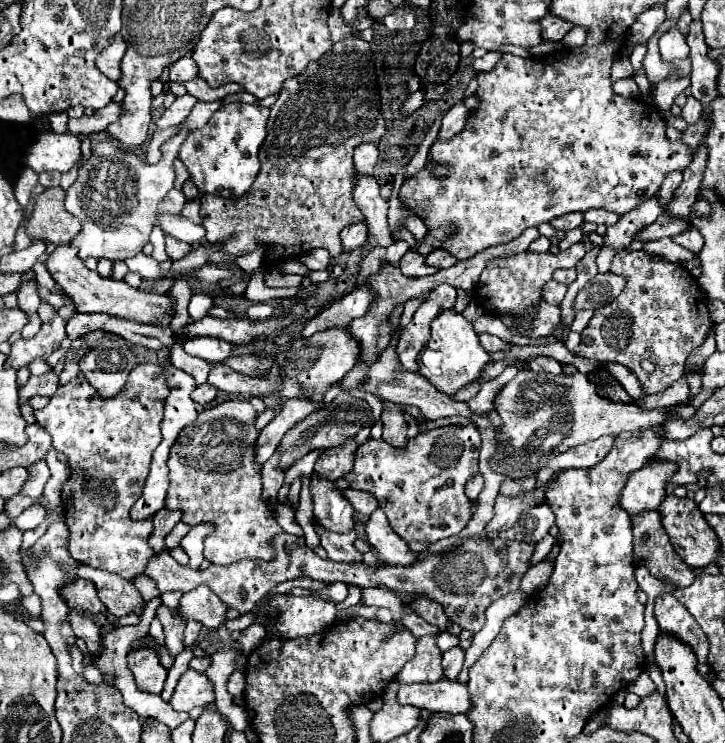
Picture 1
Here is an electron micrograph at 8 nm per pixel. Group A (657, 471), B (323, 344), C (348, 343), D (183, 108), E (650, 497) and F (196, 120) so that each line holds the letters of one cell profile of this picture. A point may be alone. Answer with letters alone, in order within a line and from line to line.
A E
B C
D
F

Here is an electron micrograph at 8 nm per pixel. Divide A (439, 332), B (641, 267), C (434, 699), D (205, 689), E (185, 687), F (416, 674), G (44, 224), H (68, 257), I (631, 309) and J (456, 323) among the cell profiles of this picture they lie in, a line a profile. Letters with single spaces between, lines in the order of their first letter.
A J
B I
C
D E
F
G
H

